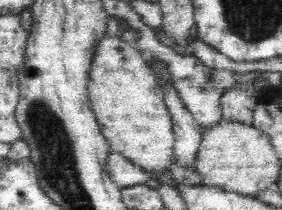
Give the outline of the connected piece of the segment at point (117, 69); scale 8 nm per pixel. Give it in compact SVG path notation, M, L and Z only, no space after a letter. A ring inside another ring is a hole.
M103 33L101 39L97 39L93 47L92 61L85 78L87 78L87 83L85 83L87 104L111 151L119 152L149 173L169 171L167 165L171 163L174 145L171 118L169 118L161 93L155 87L149 63L143 60L141 50L134 43L125 42L122 37L111 37Z

